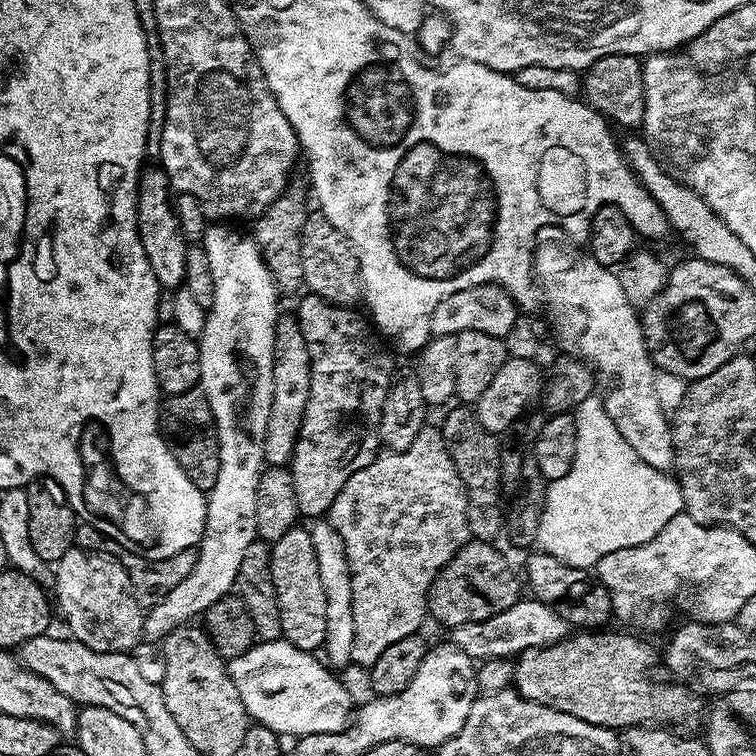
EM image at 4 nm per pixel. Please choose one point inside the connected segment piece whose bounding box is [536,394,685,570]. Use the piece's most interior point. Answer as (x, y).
(612, 499)

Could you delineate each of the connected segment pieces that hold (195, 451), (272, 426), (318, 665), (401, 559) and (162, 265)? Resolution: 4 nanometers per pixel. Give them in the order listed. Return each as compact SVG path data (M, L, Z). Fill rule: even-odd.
M194 387L189 392L167 397L160 405L160 426L172 446L176 461L180 463L182 470L186 470L190 482L194 482L194 486L198 486L201 492L207 494L214 486L218 474L220 443L214 414L203 391L199 387Z
M281 315L276 322L276 349L274 350L274 394L270 422L266 422L264 459L269 465L284 466L289 463L306 418L306 402L310 402L312 359L300 321L295 315Z
M281 638L260 640L246 654L227 661L228 673L234 686L238 686L249 721L266 726L284 738L344 731L354 715L352 696L336 677L339 675L323 659L316 658Z
M426 426L420 431L415 442L406 450L401 452L381 451L376 459L370 462L370 466L350 474L350 478L346 478L346 486L342 486L342 490L338 490L334 502L328 508L326 520L327 523L334 526L334 530L338 530L338 534L342 534L344 545L346 546L346 558L350 562L350 590L352 591L352 605L354 606L354 646L350 649L352 664L355 667L360 667L361 670L367 670L371 668L374 662L378 662L379 656L393 642L398 642L401 638L406 638L407 636L417 635L421 631L420 627L424 624L424 616L426 620L426 617L429 615L428 591L432 588L434 578L458 554L461 546L468 543L470 539L468 531L468 495L464 489L462 478L456 469L454 458L444 441L443 431L439 427Z
M145 167L140 174L140 187L136 190L136 225L142 250L146 250L150 270L154 270L154 278L160 283L161 289L176 290L184 283L189 245L178 226L174 189L170 178L164 173L163 167L155 167Z

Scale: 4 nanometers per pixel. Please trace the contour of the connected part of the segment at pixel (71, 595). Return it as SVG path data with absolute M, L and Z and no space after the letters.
M74 546L55 563L56 580L54 582L54 600L60 606L64 620L70 630L69 635L96 653L116 653L133 651L142 638L144 612L133 593L129 574L124 567L111 557L98 553L88 554Z

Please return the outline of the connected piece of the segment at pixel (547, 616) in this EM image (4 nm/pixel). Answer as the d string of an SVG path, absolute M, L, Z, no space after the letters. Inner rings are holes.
M521 598L514 606L502 610L502 614L494 614L494 618L470 622L451 629L450 640L465 654L471 656L473 661L483 662L516 658L521 652L557 644L559 640L569 635L569 632L569 624L549 604L535 598Z

